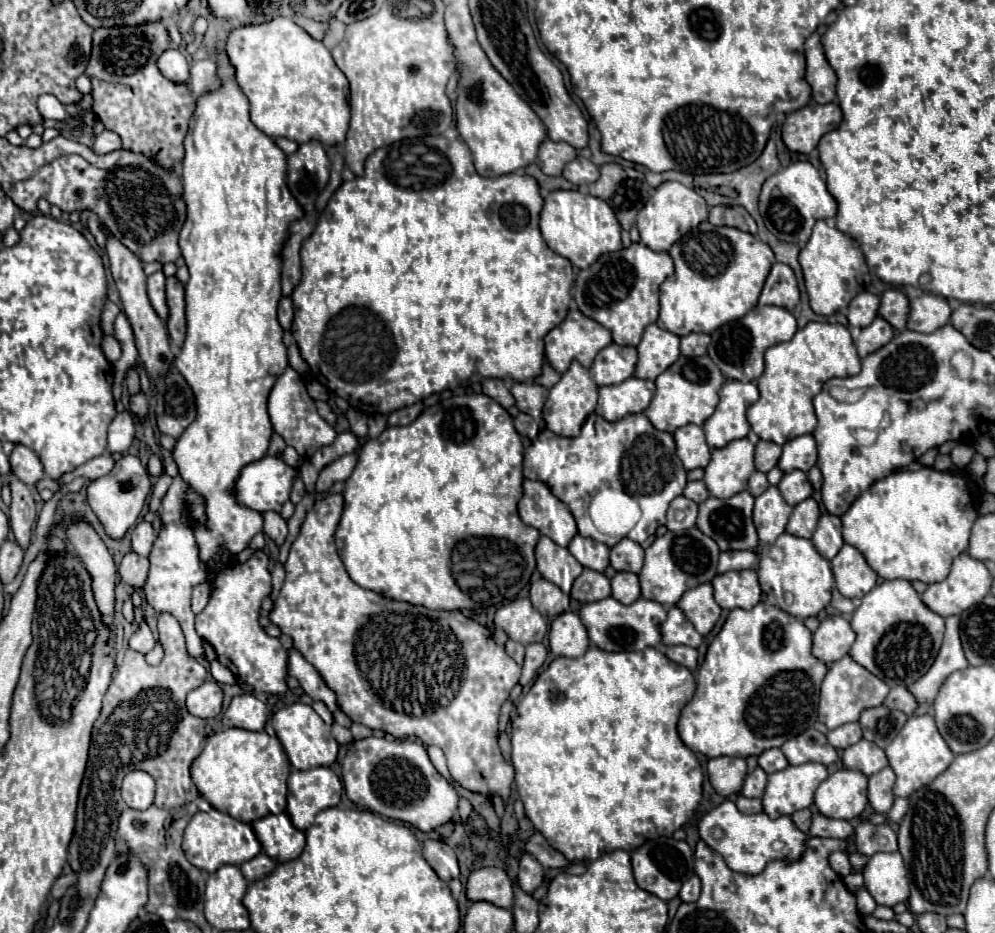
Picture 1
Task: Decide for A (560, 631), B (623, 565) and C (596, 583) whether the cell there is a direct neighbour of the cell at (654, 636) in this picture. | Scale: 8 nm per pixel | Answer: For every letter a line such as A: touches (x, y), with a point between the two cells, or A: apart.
A: touches (584, 627)
B: apart
C: touches (595, 601)

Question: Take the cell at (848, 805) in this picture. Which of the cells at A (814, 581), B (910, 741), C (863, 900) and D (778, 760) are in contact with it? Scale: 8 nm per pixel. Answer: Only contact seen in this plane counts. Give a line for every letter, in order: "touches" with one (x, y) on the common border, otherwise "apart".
A: apart
B: apart
C: apart
D: apart

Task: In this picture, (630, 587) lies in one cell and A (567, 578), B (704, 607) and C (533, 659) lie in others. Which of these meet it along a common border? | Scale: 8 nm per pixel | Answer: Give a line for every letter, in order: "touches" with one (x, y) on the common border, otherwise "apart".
A: apart
B: apart
C: apart

